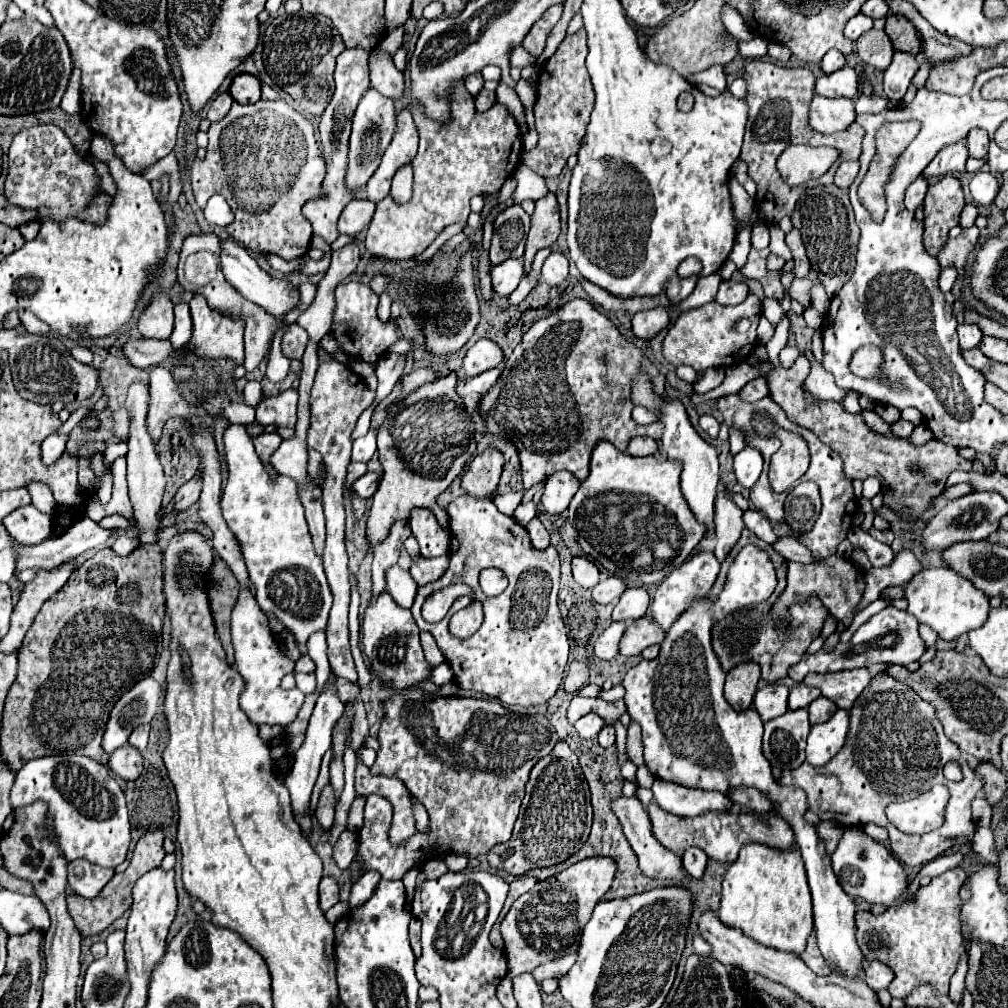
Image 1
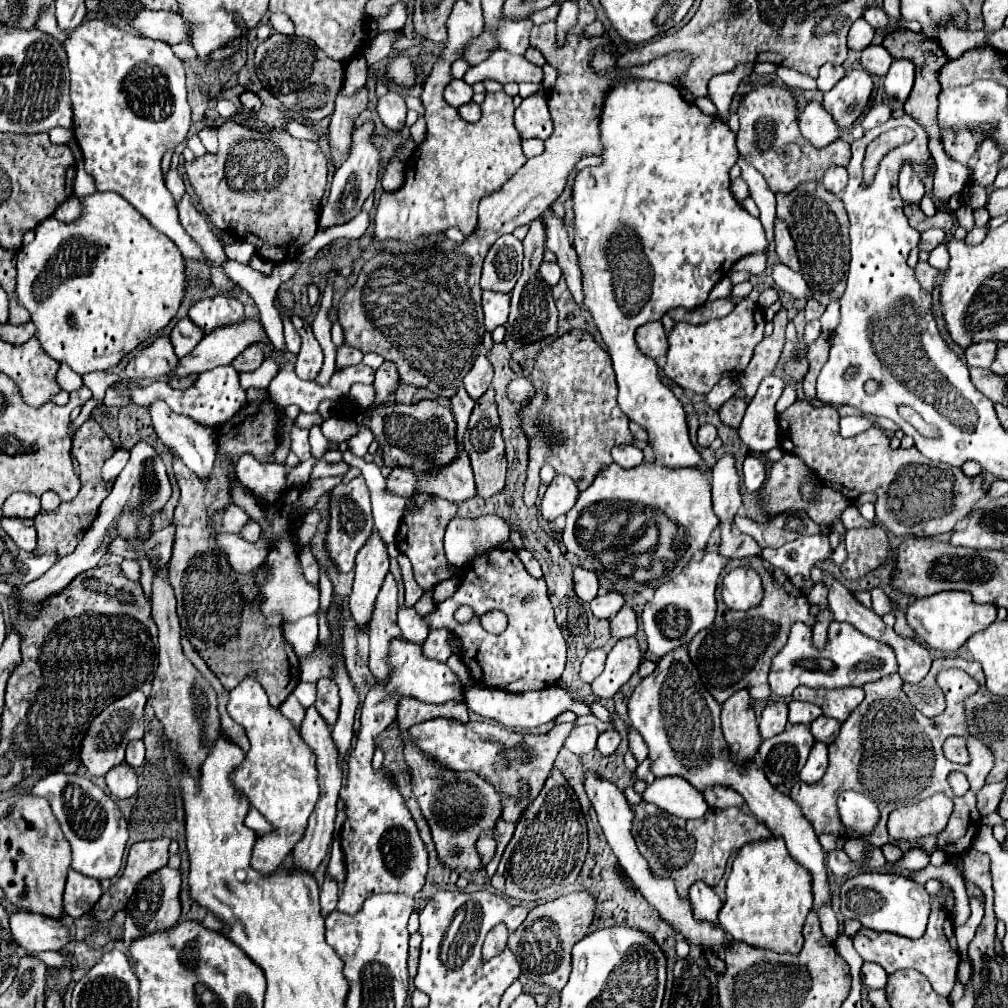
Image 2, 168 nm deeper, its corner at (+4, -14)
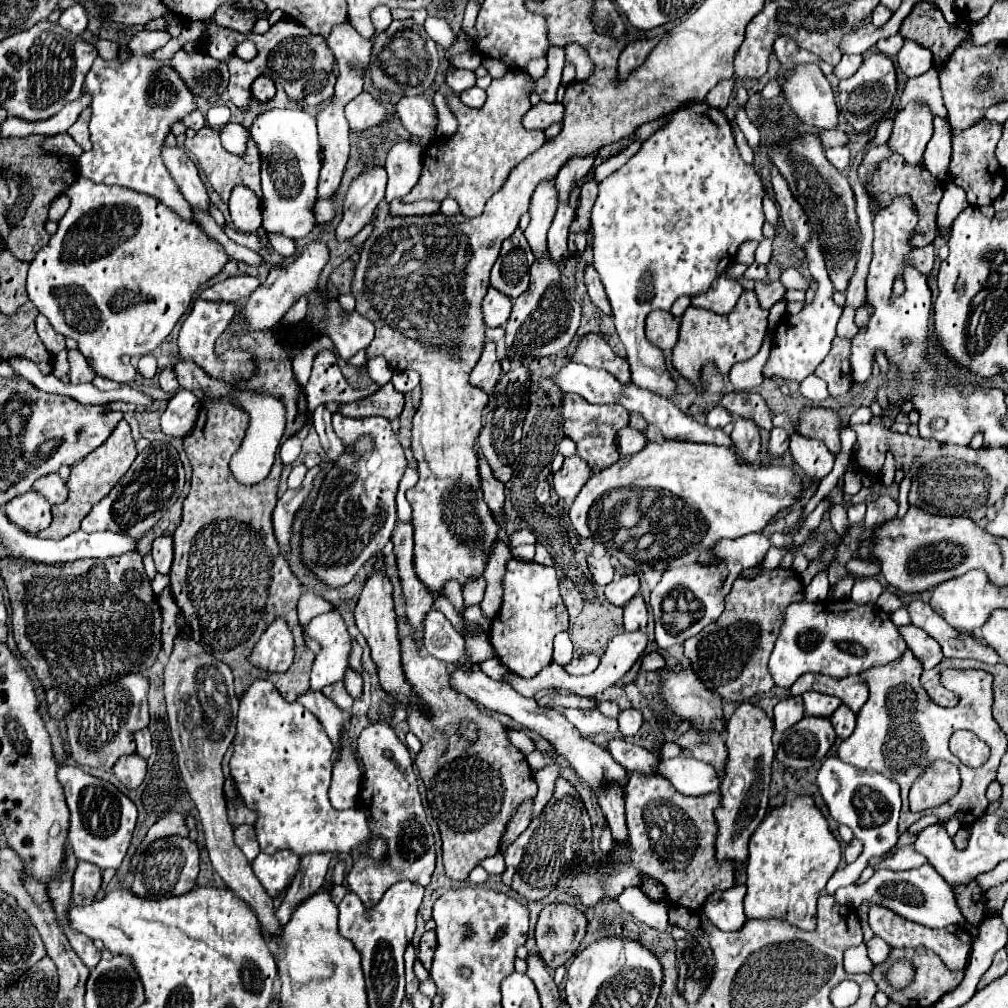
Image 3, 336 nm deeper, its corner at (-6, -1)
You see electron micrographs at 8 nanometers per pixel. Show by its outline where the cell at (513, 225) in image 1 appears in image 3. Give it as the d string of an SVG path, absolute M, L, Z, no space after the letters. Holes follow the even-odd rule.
M516 229L508 239L502 241L500 257L492 267L490 285L514 301L528 287L528 273L532 263L534 255L528 247L524 231Z

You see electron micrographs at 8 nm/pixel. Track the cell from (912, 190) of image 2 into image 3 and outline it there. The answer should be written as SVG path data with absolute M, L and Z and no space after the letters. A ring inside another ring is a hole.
M910 101L894 119L888 147L908 163L920 165L926 143L932 137L932 119L934 115L924 101Z

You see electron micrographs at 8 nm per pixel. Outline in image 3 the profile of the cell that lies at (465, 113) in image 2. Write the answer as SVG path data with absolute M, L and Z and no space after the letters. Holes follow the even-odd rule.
M472 87L472 89L466 89L462 91L460 95L460 101L466 103L468 107L480 107L484 103L484 97L486 97L486 91L480 89L480 87Z

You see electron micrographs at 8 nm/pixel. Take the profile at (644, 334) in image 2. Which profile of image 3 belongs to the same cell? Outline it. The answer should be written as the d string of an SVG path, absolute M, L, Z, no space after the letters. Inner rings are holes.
M652 311L646 319L646 339L658 349L672 349L678 341L678 323L670 311Z

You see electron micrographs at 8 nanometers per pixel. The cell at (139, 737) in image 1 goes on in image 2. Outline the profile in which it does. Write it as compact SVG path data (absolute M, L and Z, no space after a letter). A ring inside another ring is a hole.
M132 740L128 744L128 748L126 748L126 762L132 768L142 766L142 762L144 762L144 742L142 740Z

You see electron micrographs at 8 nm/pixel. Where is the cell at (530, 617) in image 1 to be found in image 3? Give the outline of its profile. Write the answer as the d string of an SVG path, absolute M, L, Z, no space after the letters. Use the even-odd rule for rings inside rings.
M512 559L504 577L504 603L490 629L490 641L502 665L524 679L536 677L552 661L554 635L566 629L568 613L558 591L554 567Z

